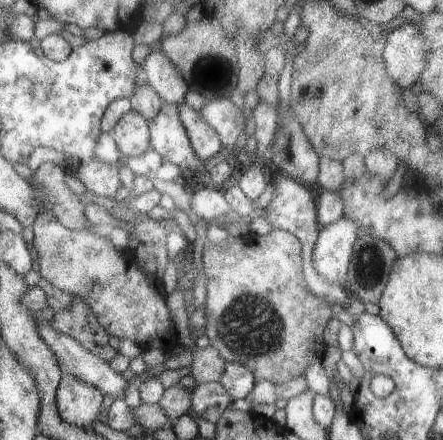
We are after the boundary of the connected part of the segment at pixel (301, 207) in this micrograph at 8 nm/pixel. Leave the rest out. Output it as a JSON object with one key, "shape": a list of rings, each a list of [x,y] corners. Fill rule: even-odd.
{"shape":[[[278,174],[275,178],[272,178],[272,180],[276,185],[275,194],[270,203],[266,206],[267,212],[264,213],[264,209],[262,209],[257,214],[266,217],[270,221],[272,231],[287,230],[300,239],[300,242],[303,244],[303,275],[305,276],[305,283],[314,296],[327,299],[329,295],[332,295],[332,287],[318,277],[313,267],[315,248],[322,229],[319,225],[318,203],[314,203],[312,193],[310,193],[304,185],[300,185],[298,180],[295,180],[289,175],[280,176]]]}

